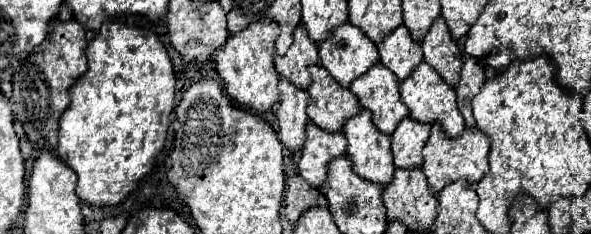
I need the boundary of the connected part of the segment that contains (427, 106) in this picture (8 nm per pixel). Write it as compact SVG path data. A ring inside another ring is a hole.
M422 62L414 74L410 78L406 78L400 84L400 94L402 94L402 102L408 106L410 110L410 118L418 120L422 124L434 124L438 122L442 126L442 132L450 138L458 138L464 132L464 118L456 106L456 92L454 88L450 88L436 72L434 68L430 68L426 62Z

